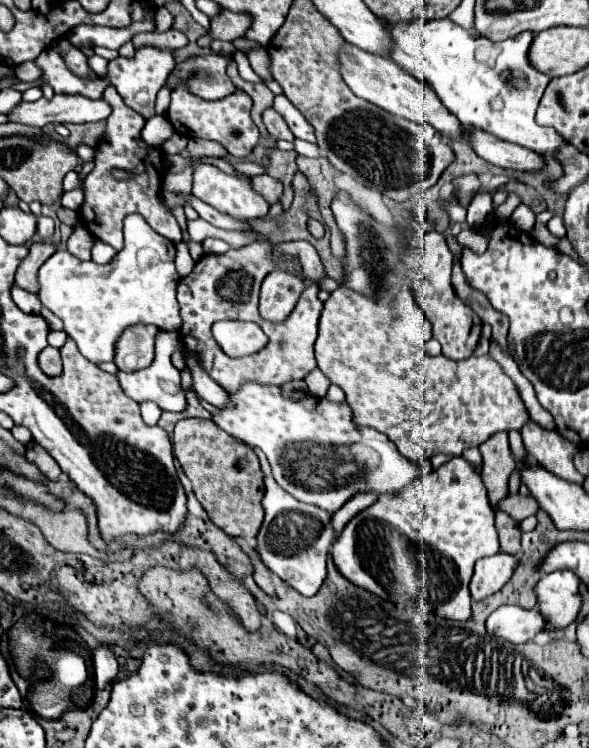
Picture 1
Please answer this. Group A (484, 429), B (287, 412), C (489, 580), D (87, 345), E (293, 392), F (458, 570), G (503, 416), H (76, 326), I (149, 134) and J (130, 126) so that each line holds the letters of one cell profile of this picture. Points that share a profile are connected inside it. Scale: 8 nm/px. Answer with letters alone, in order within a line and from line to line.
A G
B
C
D H
E
F
I
J

